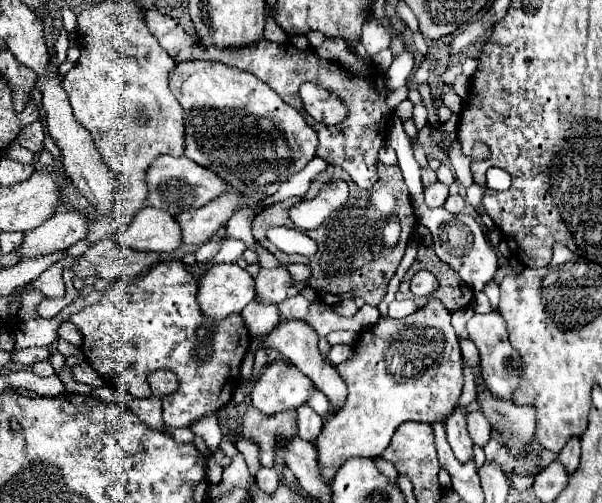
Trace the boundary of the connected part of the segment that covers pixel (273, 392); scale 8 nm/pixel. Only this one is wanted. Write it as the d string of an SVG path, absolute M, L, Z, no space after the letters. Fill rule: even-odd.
M284 360L270 364L250 392L252 406L266 416L294 410L308 400L314 384Z

